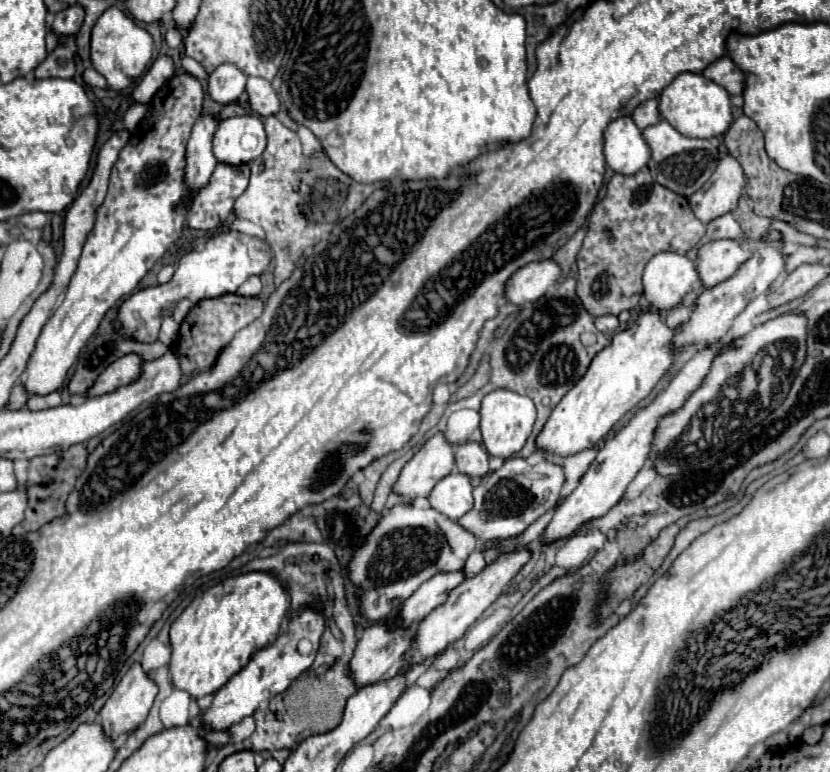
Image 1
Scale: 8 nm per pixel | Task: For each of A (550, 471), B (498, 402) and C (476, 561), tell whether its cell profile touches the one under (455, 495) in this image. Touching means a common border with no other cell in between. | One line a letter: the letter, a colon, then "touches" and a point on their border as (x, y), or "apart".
A: touches (472, 504)
B: apart
C: apart

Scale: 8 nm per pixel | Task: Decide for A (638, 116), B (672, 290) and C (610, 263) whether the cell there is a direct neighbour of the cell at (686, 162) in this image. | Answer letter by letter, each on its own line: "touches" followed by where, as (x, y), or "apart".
A: touches (651, 125)
B: apart
C: touches (664, 185)

